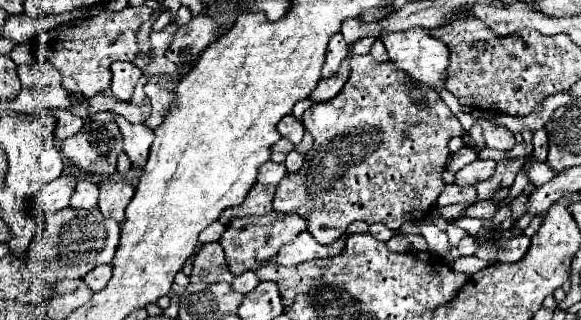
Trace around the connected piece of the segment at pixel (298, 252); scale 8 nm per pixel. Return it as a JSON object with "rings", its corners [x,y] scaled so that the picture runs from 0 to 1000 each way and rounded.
{"rings":[[[520,725],[506,756],[499,756],[496,769],[489,769],[482,781],[482,794],[475,800],[475,819],[485,831],[509,831],[516,819],[527,813],[540,813],[540,806],[565,806],[565,800],[578,800],[582,788],[589,788],[596,763],[596,738],[585,738],[575,763],[568,769],[554,769],[540,750],[540,738],[534,725]]]}

